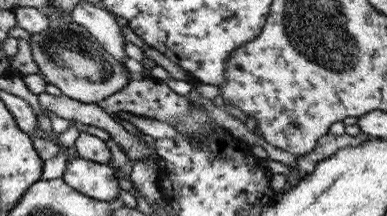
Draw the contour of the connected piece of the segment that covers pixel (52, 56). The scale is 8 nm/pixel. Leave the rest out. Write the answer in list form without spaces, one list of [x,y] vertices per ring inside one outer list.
[[[52,22],[46,31],[30,34],[29,45],[32,59],[42,73],[41,77],[48,84],[56,85],[70,99],[97,104],[123,90],[130,82],[128,69],[114,61],[86,26],[76,22]]]

